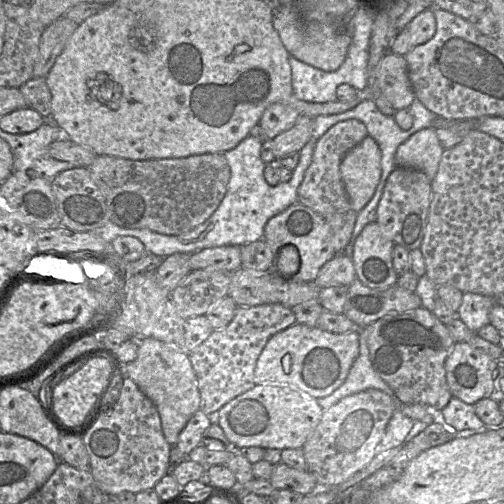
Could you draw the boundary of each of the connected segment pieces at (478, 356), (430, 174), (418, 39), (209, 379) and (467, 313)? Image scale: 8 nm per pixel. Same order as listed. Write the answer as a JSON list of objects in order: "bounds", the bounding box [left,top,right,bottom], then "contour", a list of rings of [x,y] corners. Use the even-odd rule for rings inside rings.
[{"bounds":[445,342,496,405],"contour":[[[467,342],[455,343],[445,361],[445,381],[451,397],[468,405],[495,397],[493,371],[496,361],[474,349]]]},{"bounds":[395,128,443,181],"contour":[[[423,128],[399,145],[395,164],[397,167],[420,170],[432,181],[437,174],[443,151],[435,129]]]},{"bounds":[390,9,436,56],"contour":[[[431,9],[418,14],[393,39],[390,52],[405,56],[416,46],[425,44],[433,38],[436,32],[435,15]]]},{"bounds":[189,304,294,415],"contour":[[[281,304],[236,308],[233,319],[224,330],[213,331],[202,344],[189,352],[201,395],[200,408],[208,415],[215,415],[230,400],[252,389],[256,385],[256,362],[267,341],[294,324],[292,310]]]},{"bounds":[457,293,497,332],"contour":[[[463,293],[457,316],[470,332],[477,332],[489,324],[490,310],[497,302],[497,299],[488,296]]]}]

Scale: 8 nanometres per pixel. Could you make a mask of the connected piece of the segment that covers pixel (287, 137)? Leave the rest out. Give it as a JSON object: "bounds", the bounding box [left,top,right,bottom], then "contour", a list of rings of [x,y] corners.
{"bounds":[273,116,312,160],"contour":[[[299,116],[296,123],[273,139],[273,152],[276,160],[288,154],[299,152],[312,139],[312,121],[308,116]]]}

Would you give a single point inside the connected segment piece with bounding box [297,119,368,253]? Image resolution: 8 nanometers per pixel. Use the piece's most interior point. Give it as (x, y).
(322, 190)

